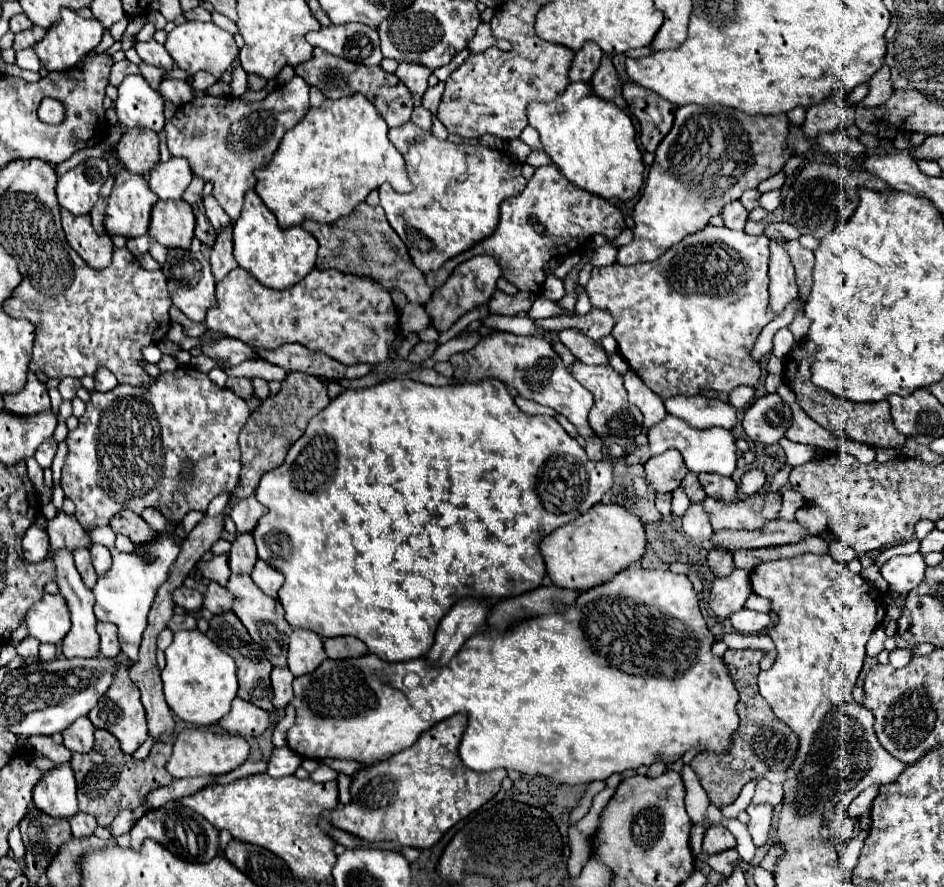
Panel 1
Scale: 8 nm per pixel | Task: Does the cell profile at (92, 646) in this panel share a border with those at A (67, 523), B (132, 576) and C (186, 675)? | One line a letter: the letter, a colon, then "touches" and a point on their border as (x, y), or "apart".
A: touches (62, 548)
B: touches (93, 605)
C: apart

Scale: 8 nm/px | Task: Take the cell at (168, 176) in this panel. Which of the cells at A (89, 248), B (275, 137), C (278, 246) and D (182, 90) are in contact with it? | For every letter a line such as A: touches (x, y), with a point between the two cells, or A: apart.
A: apart
B: touches (187, 160)
C: apart
D: apart

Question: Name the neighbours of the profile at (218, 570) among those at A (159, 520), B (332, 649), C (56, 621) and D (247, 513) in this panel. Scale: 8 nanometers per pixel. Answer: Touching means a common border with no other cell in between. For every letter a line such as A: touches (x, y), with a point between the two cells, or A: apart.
A: apart
B: apart
C: apart
D: apart

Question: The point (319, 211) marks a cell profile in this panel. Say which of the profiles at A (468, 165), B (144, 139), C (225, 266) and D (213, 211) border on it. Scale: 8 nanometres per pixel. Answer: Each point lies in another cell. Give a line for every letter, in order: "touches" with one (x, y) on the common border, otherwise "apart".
A: touches (400, 153)
B: apart
C: apart
D: apart

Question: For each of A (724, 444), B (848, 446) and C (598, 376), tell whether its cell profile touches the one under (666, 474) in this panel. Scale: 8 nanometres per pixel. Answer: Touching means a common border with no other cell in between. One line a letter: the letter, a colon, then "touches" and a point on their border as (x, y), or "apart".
A: touches (679, 452)
B: apart
C: apart

